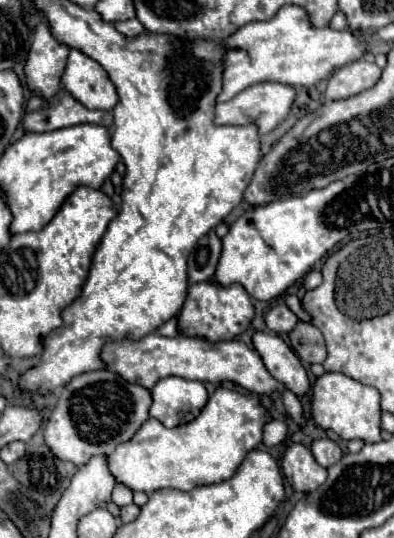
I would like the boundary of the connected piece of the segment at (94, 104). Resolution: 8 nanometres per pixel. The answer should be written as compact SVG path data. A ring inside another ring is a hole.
M79 50L69 52L61 82L63 88L71 92L71 96L75 96L75 100L79 100L85 108L111 110L119 100L107 72Z

